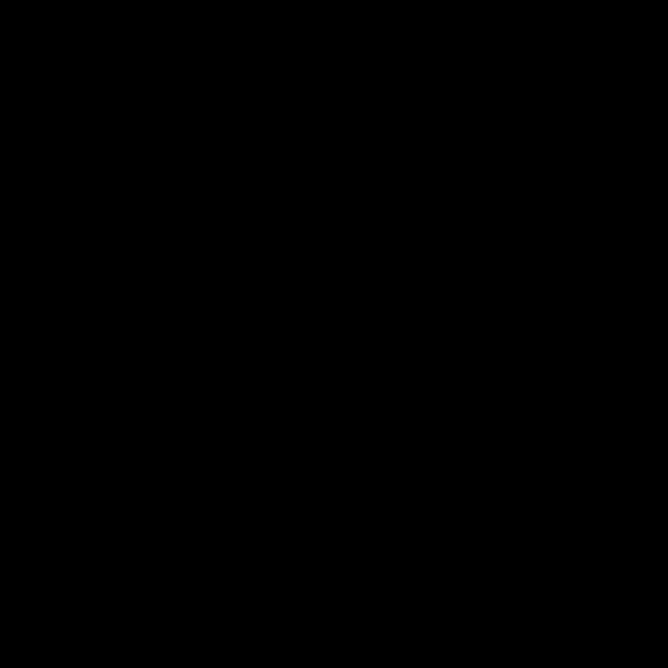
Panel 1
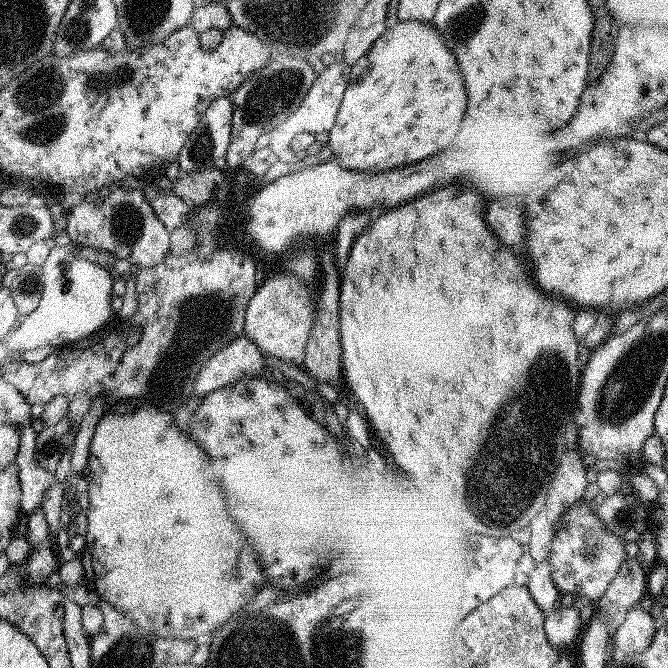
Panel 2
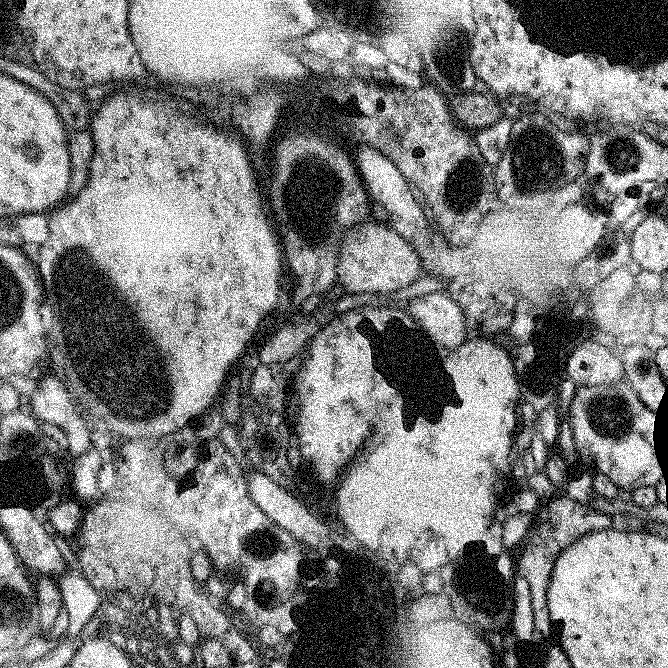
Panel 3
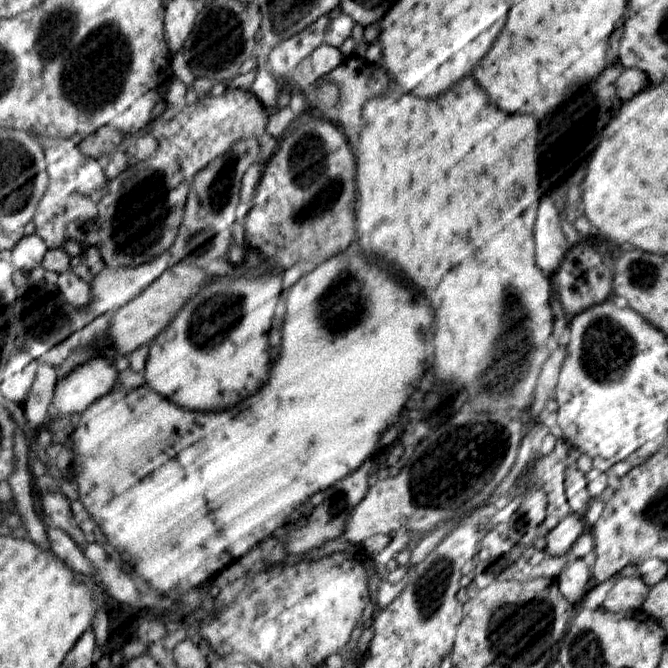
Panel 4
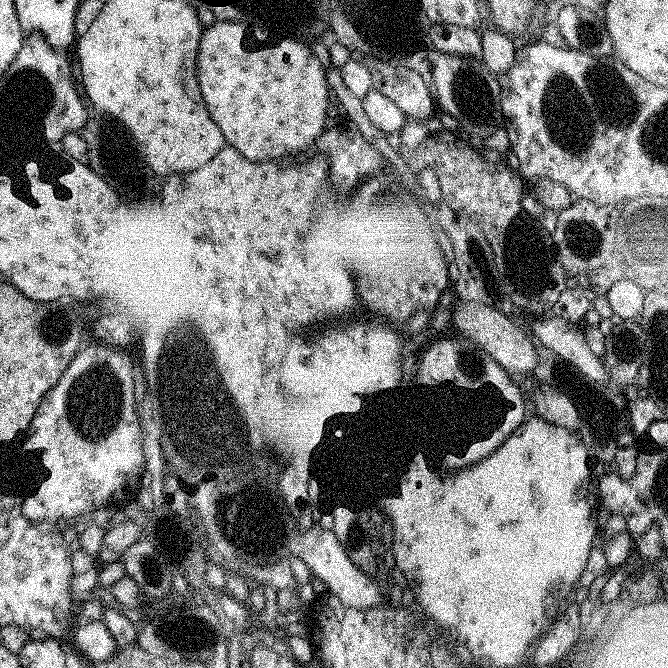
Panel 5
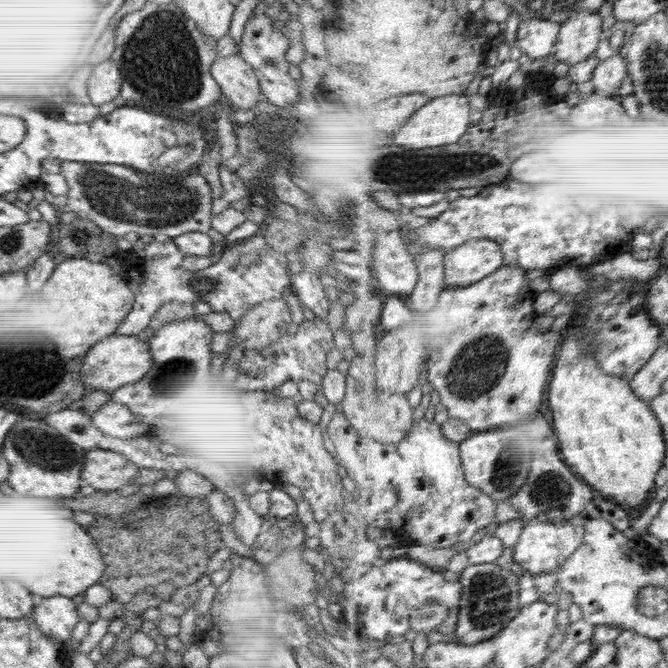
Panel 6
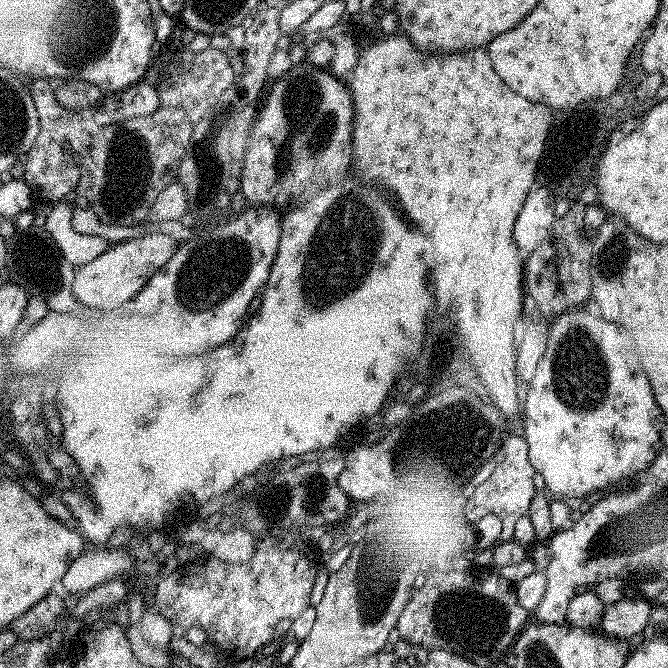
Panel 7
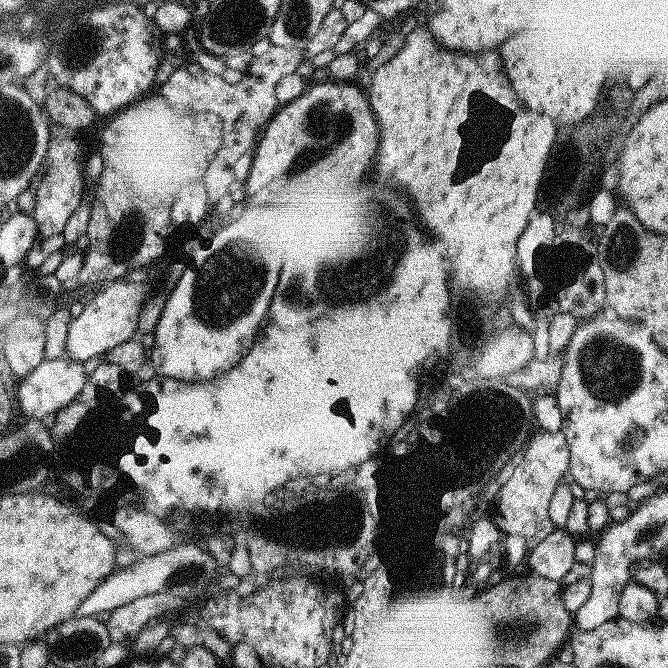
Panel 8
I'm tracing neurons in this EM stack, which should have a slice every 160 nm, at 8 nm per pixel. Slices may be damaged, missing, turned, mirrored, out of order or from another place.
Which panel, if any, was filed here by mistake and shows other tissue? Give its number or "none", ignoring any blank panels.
6

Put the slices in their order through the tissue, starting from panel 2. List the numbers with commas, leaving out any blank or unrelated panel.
2, 3, 5, 4, 7, 8

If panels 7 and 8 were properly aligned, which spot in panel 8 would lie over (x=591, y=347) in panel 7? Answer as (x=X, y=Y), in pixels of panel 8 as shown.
(x=612, y=339)

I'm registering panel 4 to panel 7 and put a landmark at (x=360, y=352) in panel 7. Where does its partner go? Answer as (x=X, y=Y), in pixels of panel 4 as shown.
(x=376, y=390)

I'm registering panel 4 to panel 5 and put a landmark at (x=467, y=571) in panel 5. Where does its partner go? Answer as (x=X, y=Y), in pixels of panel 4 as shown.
(x=215, y=518)

